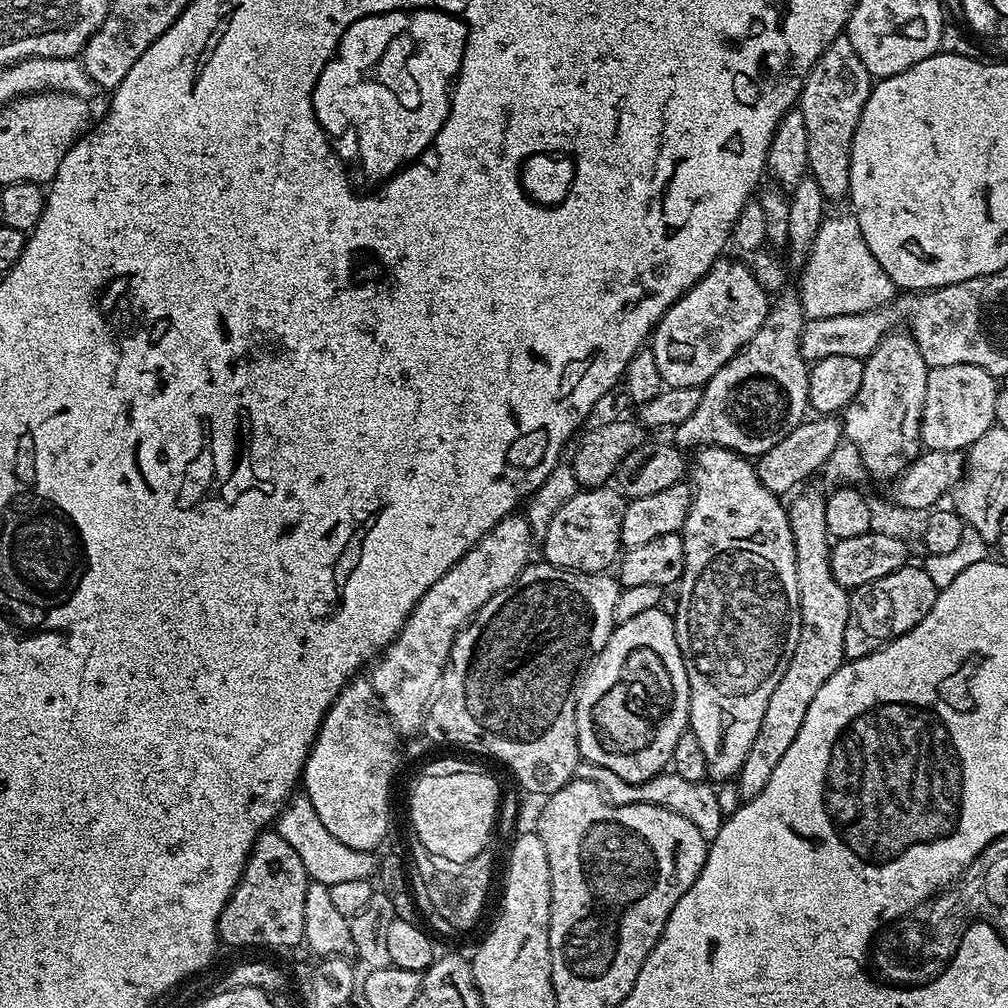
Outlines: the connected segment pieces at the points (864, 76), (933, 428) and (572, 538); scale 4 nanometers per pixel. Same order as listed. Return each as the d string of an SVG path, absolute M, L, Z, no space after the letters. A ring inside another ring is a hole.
M847 34L834 38L804 77L798 107L802 118L806 118L808 172L818 182L825 201L843 201L848 195L854 130L862 106L866 98L870 98L873 83L873 76L862 66L862 58L858 58L854 46L850 46Z
M959 364L958 366L938 366L928 369L926 378L926 400L920 419L920 443L929 452L964 452L971 448L986 430L996 424L994 402L998 391L997 377L991 376L982 366Z
M605 486L603 488L586 488L579 490L566 503L559 507L550 526L542 539L544 545L543 559L559 568L571 568L573 572L604 572L617 563L622 552L620 535L622 534L622 514L626 497L619 487Z

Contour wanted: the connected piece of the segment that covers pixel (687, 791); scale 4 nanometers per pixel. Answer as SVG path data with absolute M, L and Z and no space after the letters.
M588 764L582 772L583 779L593 780L598 786L600 793L605 796L609 804L662 804L672 808L676 812L682 814L682 818L690 818L690 822L694 822L694 826L698 826L701 830L715 830L722 823L722 815L719 812L718 802L716 801L716 793L711 783L705 782L686 782L686 778L678 778L678 774L671 770L660 772L653 780L647 780L641 784L631 784L622 778L618 778L618 774L614 774L614 770L603 768L597 764Z

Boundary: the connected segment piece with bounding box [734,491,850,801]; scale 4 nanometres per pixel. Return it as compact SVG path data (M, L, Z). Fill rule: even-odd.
M801 491L801 496L793 495L792 504L787 505L788 525L792 527L794 554L796 555L796 577L798 578L798 598L800 599L800 629L798 630L798 646L794 646L794 654L786 666L786 674L782 674L778 686L774 686L774 694L770 694L770 702L766 702L766 714L762 714L762 726L758 726L758 734L750 745L750 754L746 754L746 762L742 762L740 772L734 777L734 783L741 801L753 800L766 790L766 782L770 782L770 774L782 762L782 754L790 750L794 738L798 738L798 730L802 730L802 722L806 722L806 710L810 710L810 702L814 702L814 694L830 682L830 678L845 663L844 635L846 634L846 618L848 617L849 589L839 585L831 573L831 552L833 545L826 530L826 506L824 496L816 492Z

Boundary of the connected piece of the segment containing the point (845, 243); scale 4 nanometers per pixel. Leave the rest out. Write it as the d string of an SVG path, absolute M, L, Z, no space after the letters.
M851 214L830 216L822 220L807 260L798 272L798 295L805 317L817 320L838 314L862 314L891 304L898 289L886 270L878 266L878 258L870 254L856 217Z

